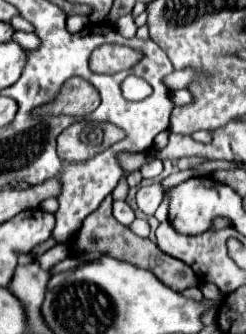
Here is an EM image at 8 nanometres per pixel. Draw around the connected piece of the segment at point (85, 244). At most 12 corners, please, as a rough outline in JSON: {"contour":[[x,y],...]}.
{"contour":[[112,196],[72,240],[76,254],[102,250],[150,270],[174,292],[198,286],[184,262],[112,216]]}

